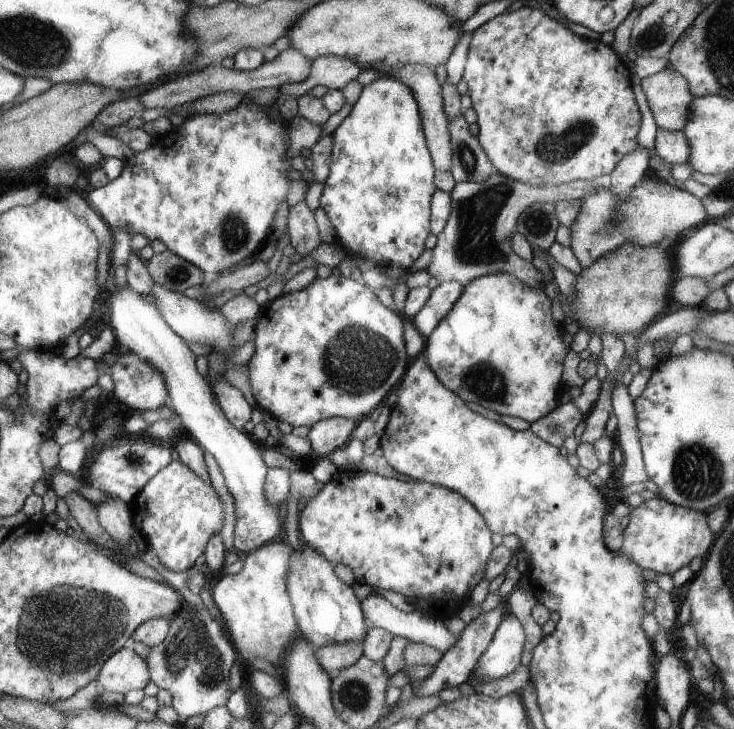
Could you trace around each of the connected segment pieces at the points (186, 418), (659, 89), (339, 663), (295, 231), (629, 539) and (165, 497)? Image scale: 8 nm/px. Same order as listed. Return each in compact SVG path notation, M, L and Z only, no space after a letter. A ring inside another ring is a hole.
M128 284L122 289L116 286L107 293L112 297L109 328L116 338L116 348L134 351L163 372L169 390L168 405L180 416L187 436L204 451L212 454L220 466L226 488L232 495L236 508L234 549L243 557L260 546L274 542L282 530L282 518L278 506L268 500L264 491L268 468L261 456L262 449L252 442L244 430L240 431L224 416L218 400L214 400L212 396L210 384L194 366L194 354L190 352L186 342L168 327L166 319L155 305L146 302Z
M667 66L658 74L642 79L642 89L658 129L675 132L687 126L694 99L687 80L674 68Z
M345 643L344 645L327 645L315 650L315 658L326 673L331 670L342 671L353 666L362 656L361 643Z
M304 201L289 209L287 233L294 251L304 258L313 250L323 250L314 212Z
M660 496L643 501L638 508L631 510L628 518L622 547L617 552L640 569L674 575L692 560L706 558L718 538L703 512L680 507Z
M180 460L160 470L144 490L132 500L130 509L135 516L139 534L152 547L162 565L174 572L187 572L194 567L196 558L205 554L207 543L222 529L224 506L210 482L200 479Z

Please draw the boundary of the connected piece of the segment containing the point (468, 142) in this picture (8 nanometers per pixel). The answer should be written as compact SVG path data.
M463 112L460 117L449 120L449 136L452 150L450 174L454 177L456 183L465 181L483 182L486 181L495 172L494 164L490 164L486 152L483 150L476 136L470 132L470 124L463 118Z

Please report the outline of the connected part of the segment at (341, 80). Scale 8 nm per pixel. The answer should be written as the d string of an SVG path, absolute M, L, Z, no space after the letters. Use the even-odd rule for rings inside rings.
M336 56L319 57L311 62L311 70L306 80L300 83L287 83L278 89L280 94L296 99L317 85L325 86L329 90L342 91L348 83L357 80L362 72L360 66L350 60Z

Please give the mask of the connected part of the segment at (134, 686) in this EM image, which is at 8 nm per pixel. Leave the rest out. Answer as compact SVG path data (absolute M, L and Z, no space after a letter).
M125 647L108 658L98 677L105 691L123 695L132 690L144 689L150 681L145 660L134 650Z

